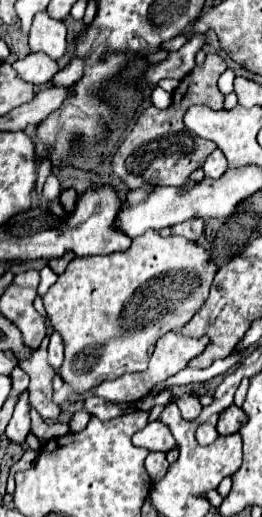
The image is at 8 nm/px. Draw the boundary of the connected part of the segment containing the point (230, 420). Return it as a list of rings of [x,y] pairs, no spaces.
[[[231,404],[227,410],[223,410],[219,414],[219,420],[217,420],[217,432],[219,434],[235,434],[237,428],[241,428],[241,424],[245,424],[245,412]]]

